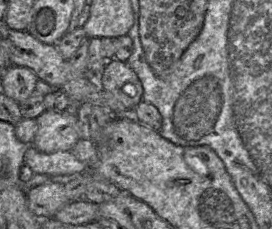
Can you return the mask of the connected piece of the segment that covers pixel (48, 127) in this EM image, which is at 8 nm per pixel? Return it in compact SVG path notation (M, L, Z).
M81 104L78 112L45 110L36 118L38 129L32 142L43 153L71 151L75 144L88 136L87 111L89 104Z

